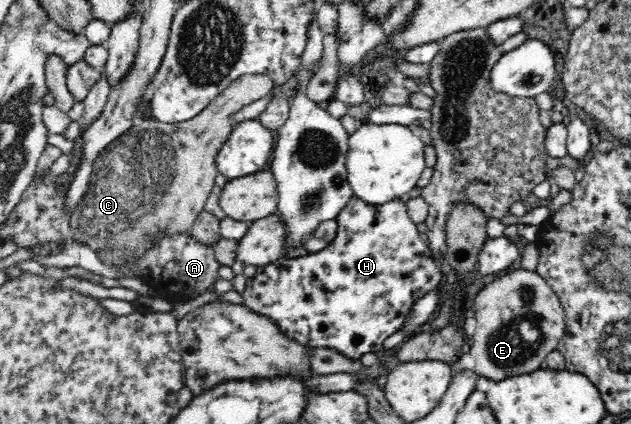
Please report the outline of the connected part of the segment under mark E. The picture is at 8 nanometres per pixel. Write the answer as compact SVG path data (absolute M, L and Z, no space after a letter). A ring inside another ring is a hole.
M516 269L486 284L474 297L474 309L476 331L469 341L467 361L478 375L494 381L536 371L543 366L546 355L564 338L565 318L559 297L537 271Z

